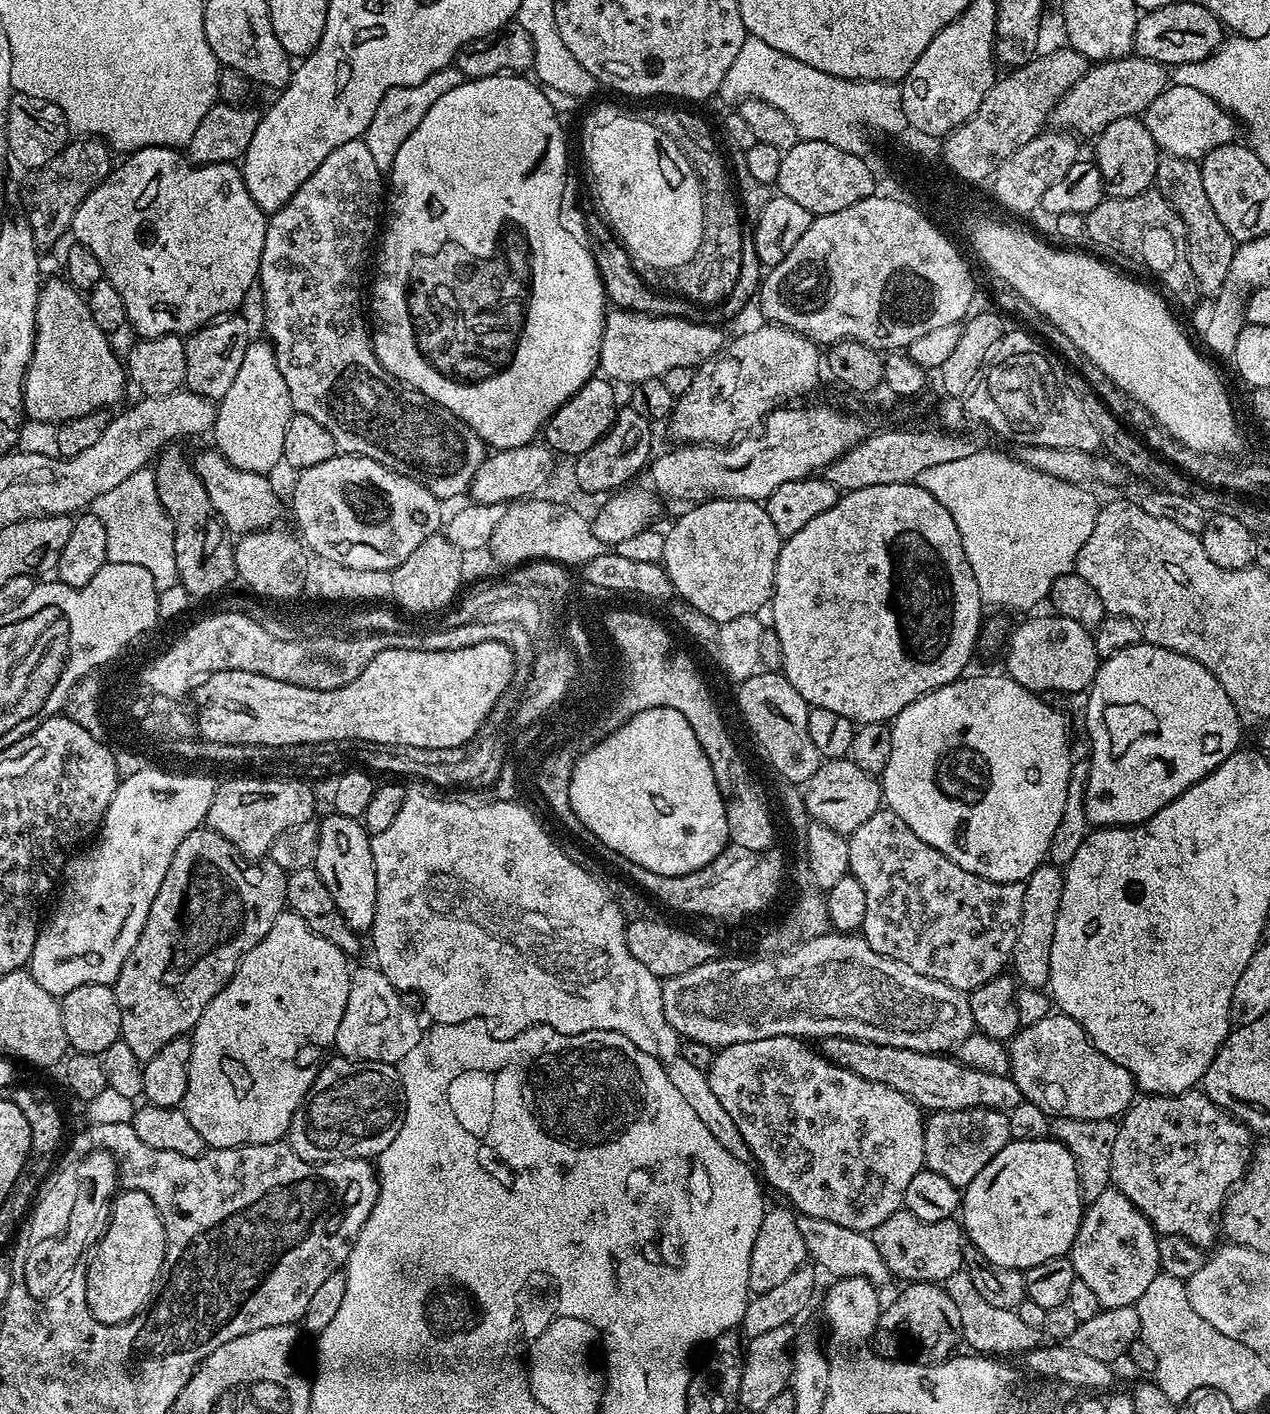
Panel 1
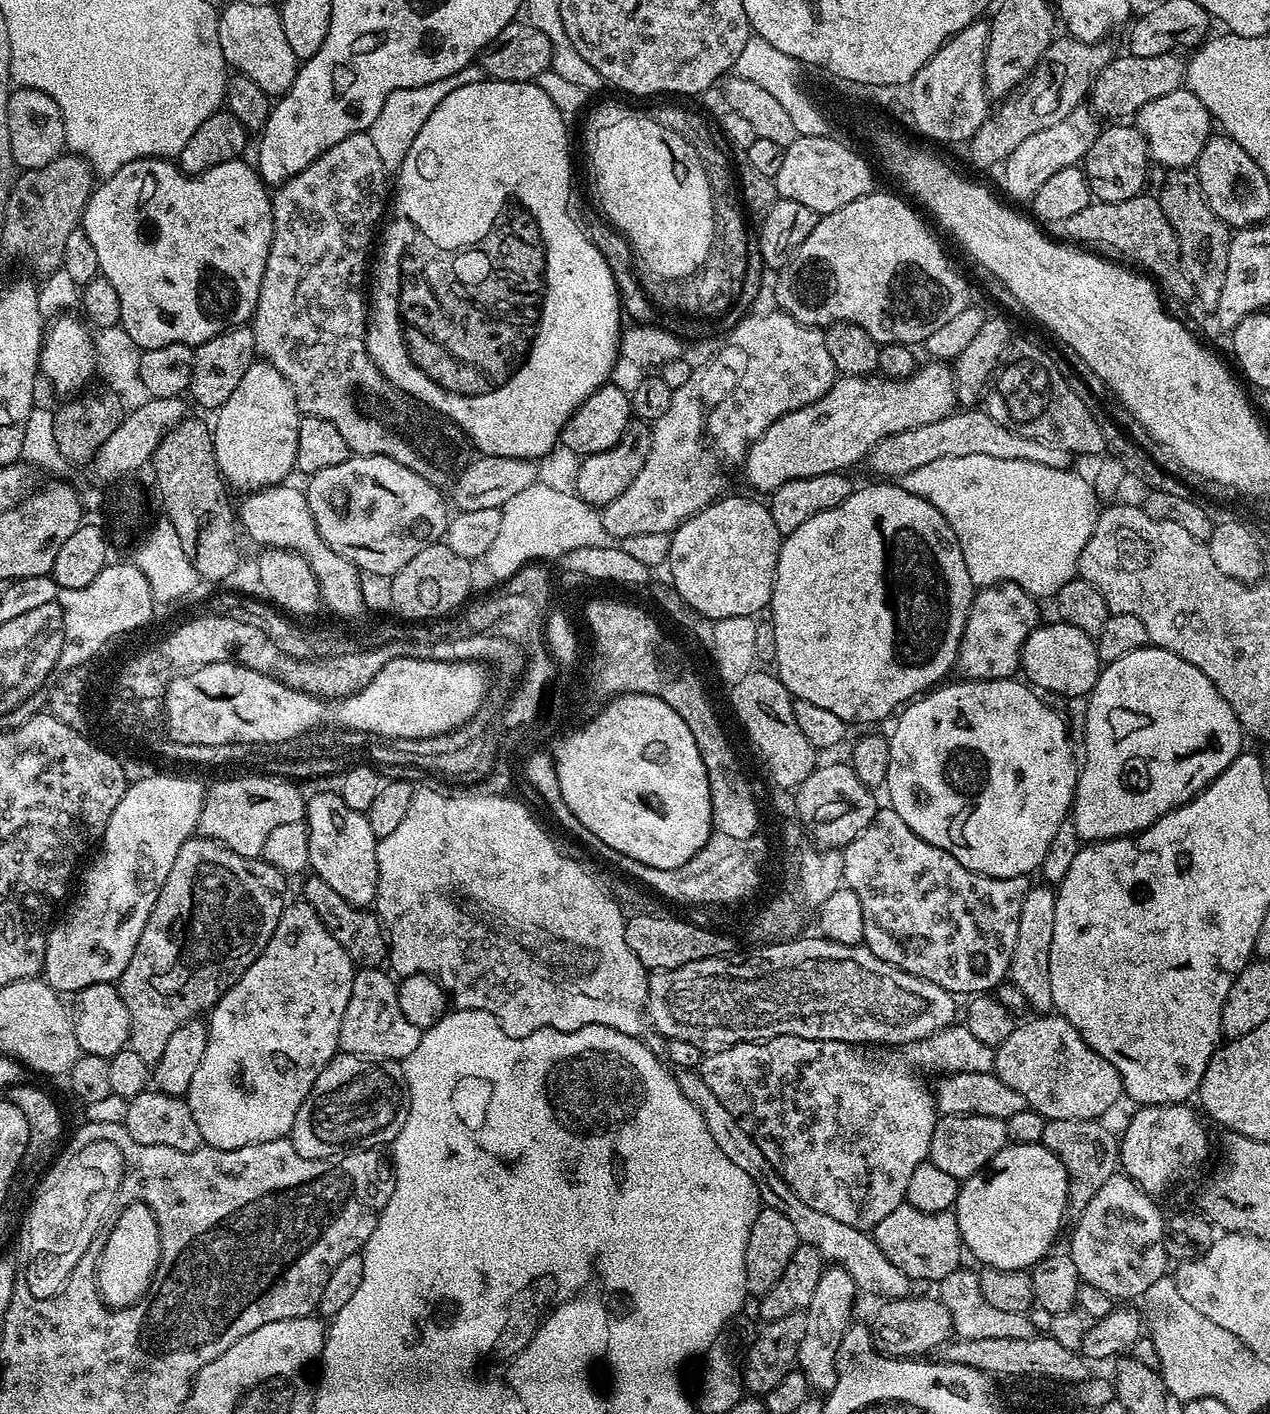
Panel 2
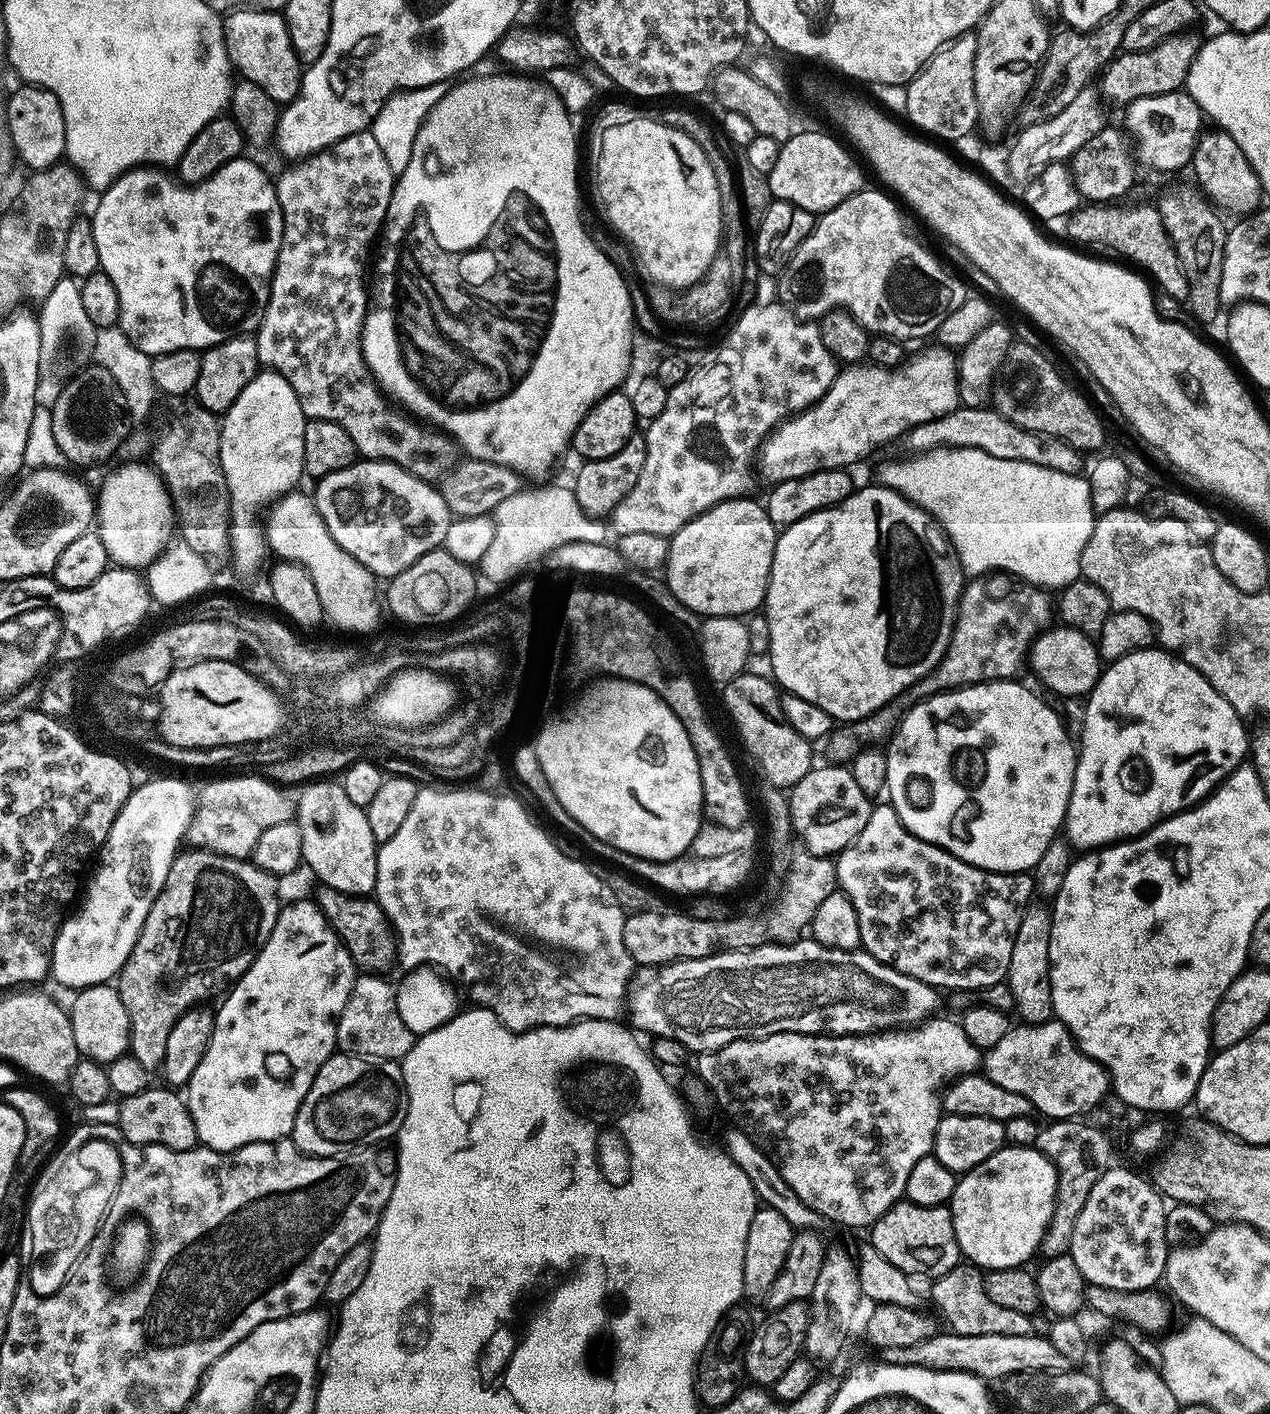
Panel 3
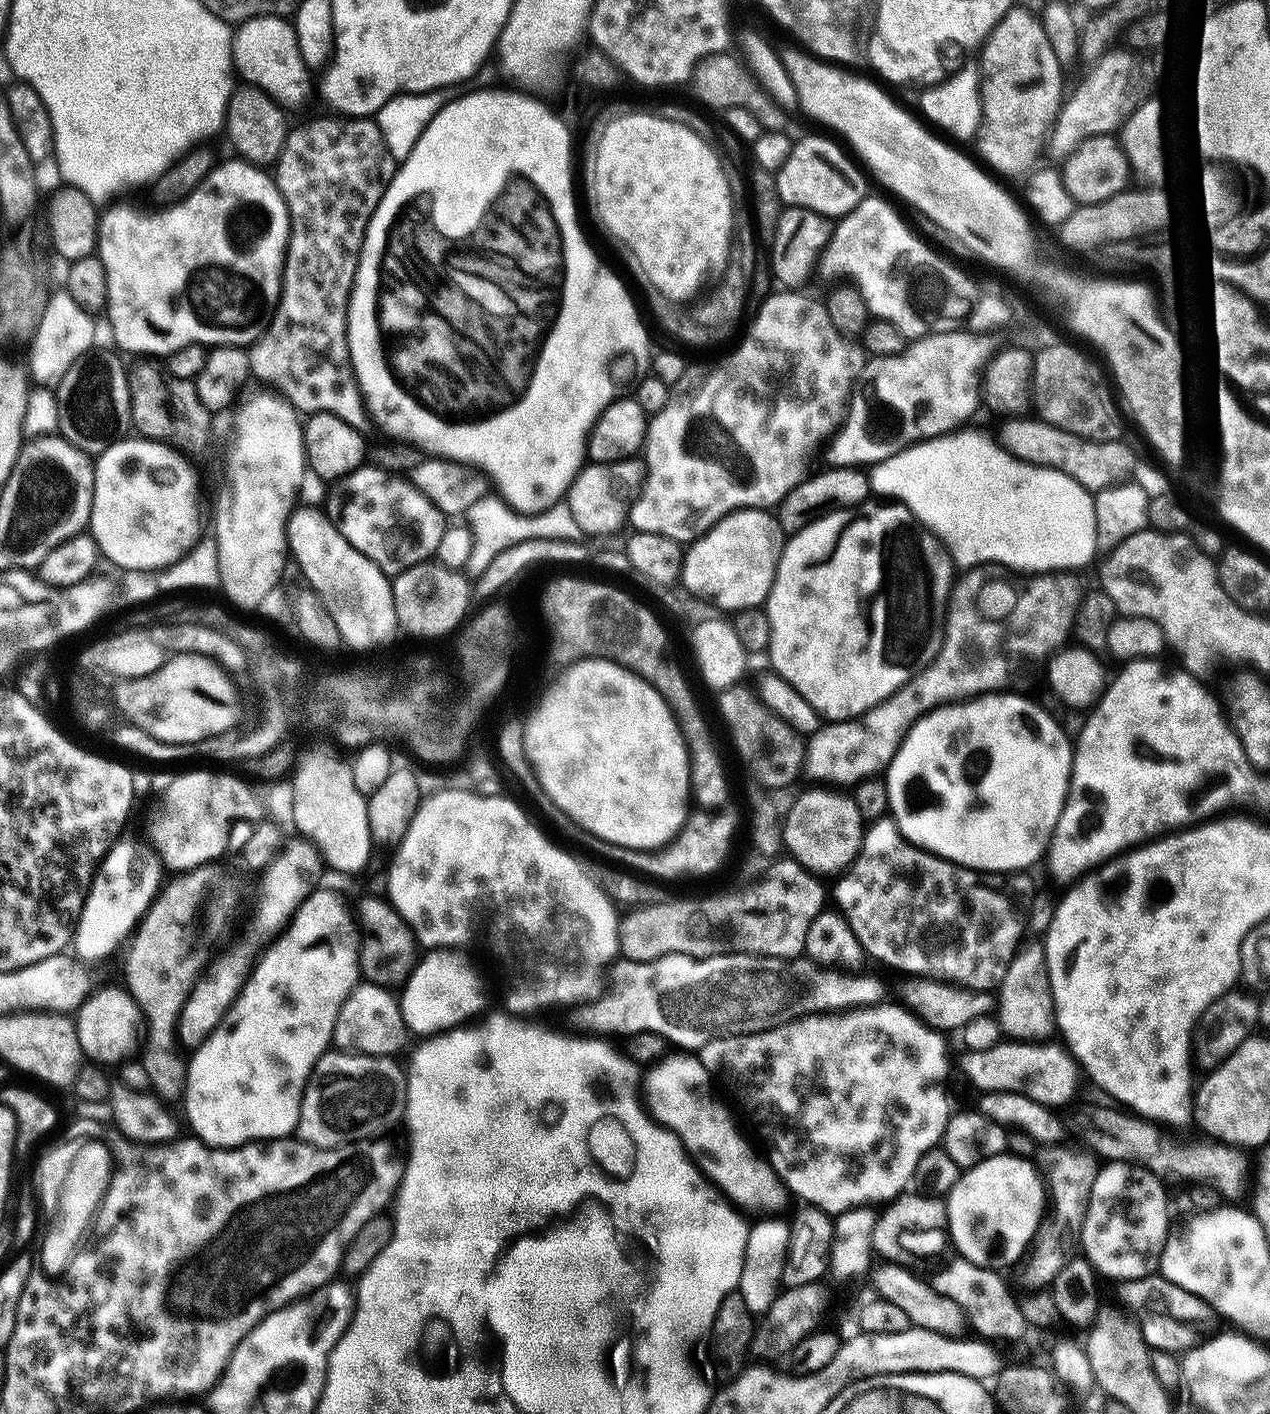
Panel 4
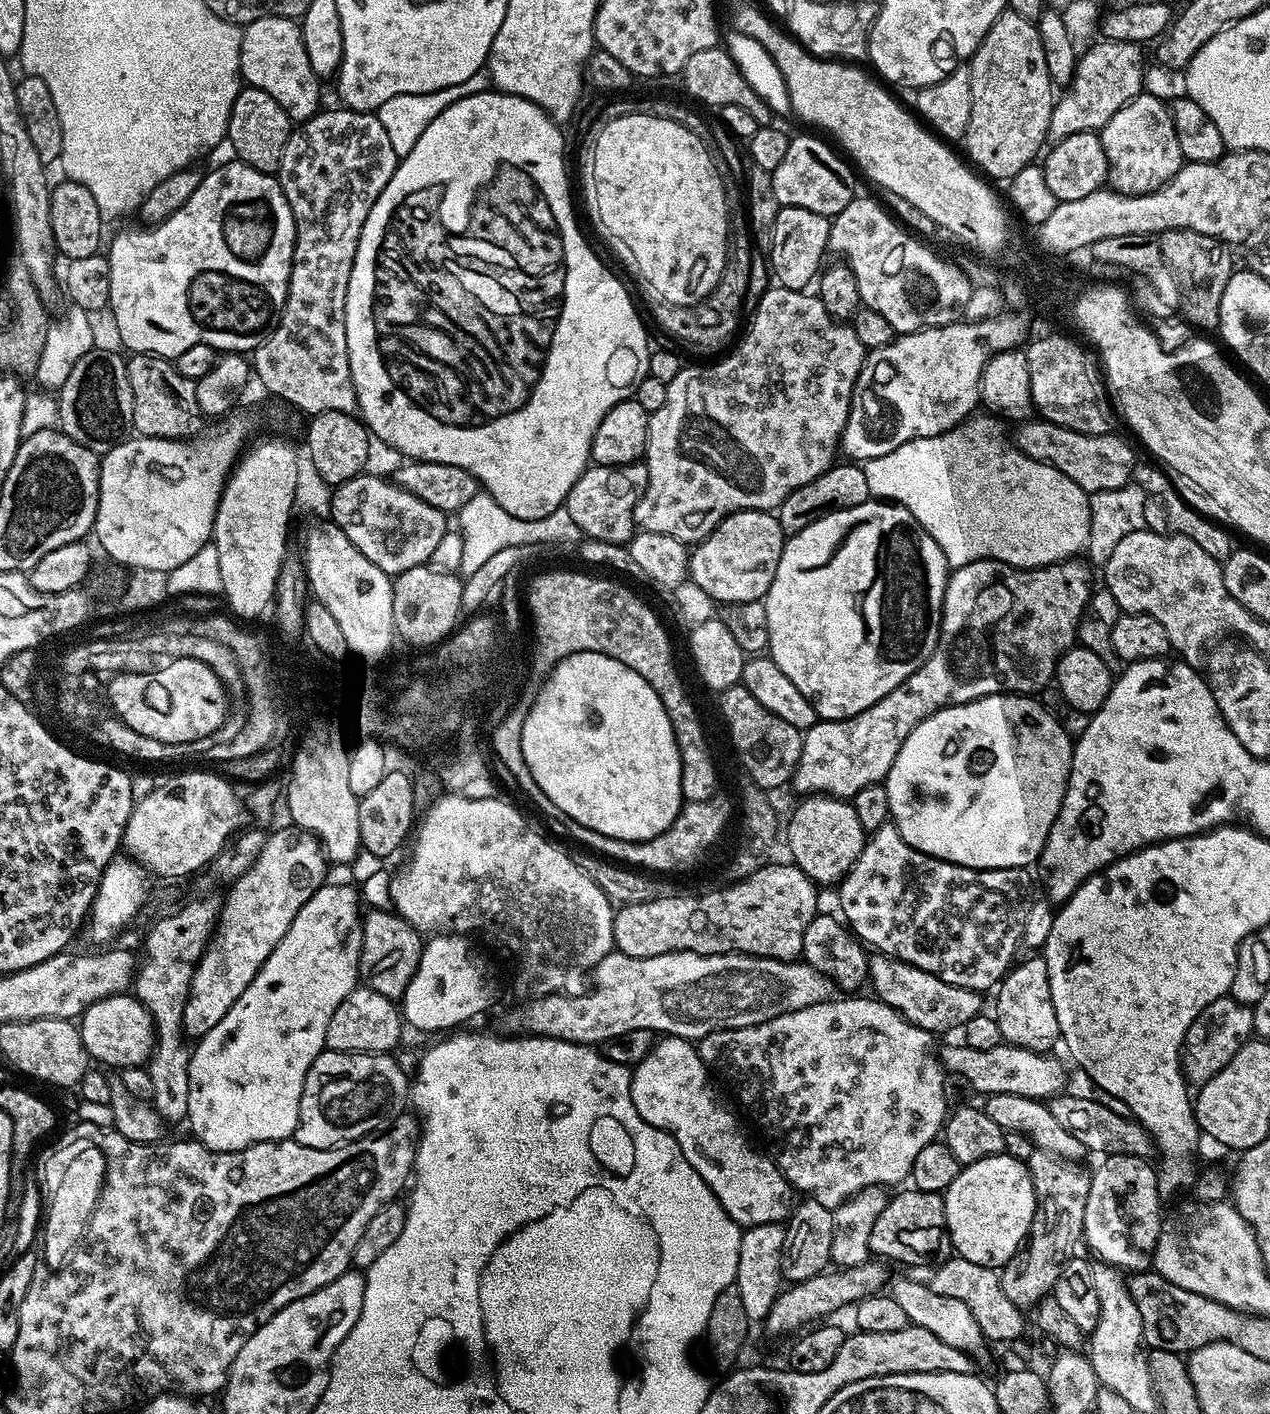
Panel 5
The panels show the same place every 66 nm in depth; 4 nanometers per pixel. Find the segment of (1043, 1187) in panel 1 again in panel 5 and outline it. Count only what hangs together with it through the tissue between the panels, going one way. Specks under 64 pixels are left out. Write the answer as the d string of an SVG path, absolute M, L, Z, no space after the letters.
M1001 1154L965 1164L942 1195L955 1255L999 1270L1021 1251L1036 1213L1036 1187L1025 1161Z

